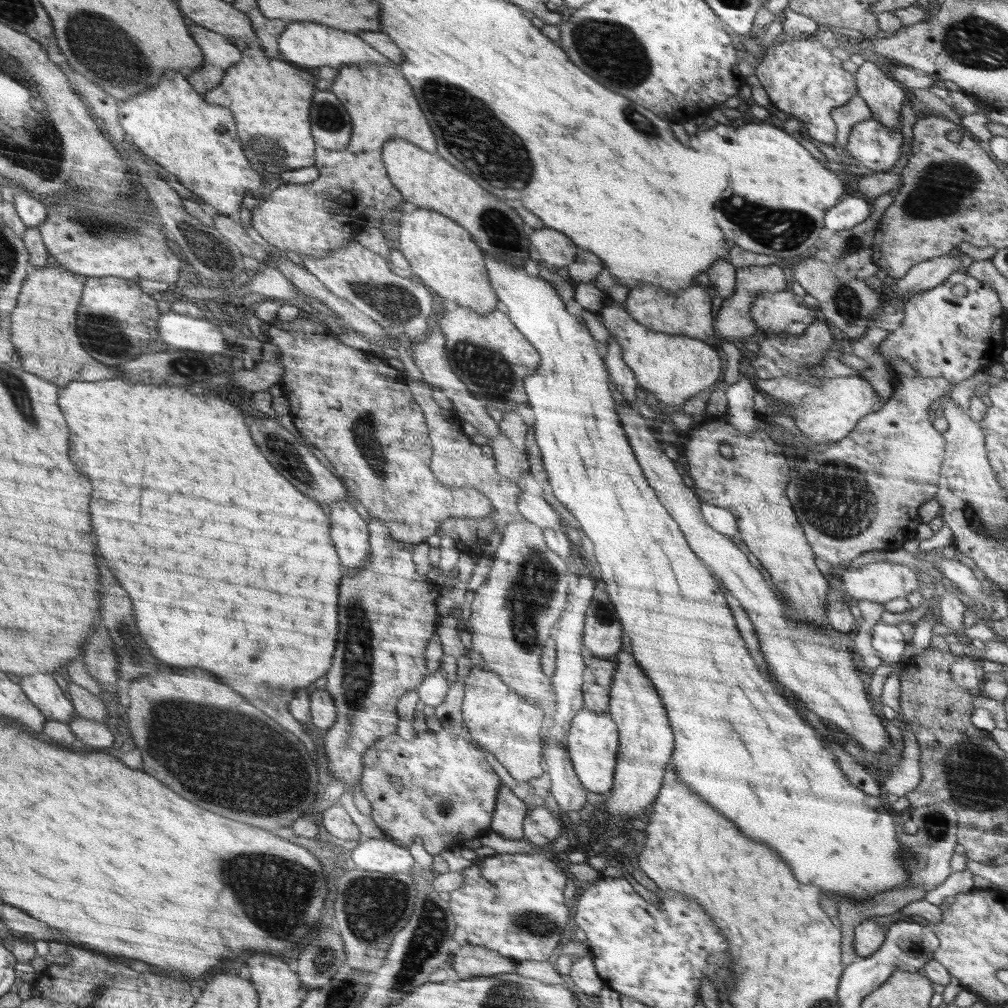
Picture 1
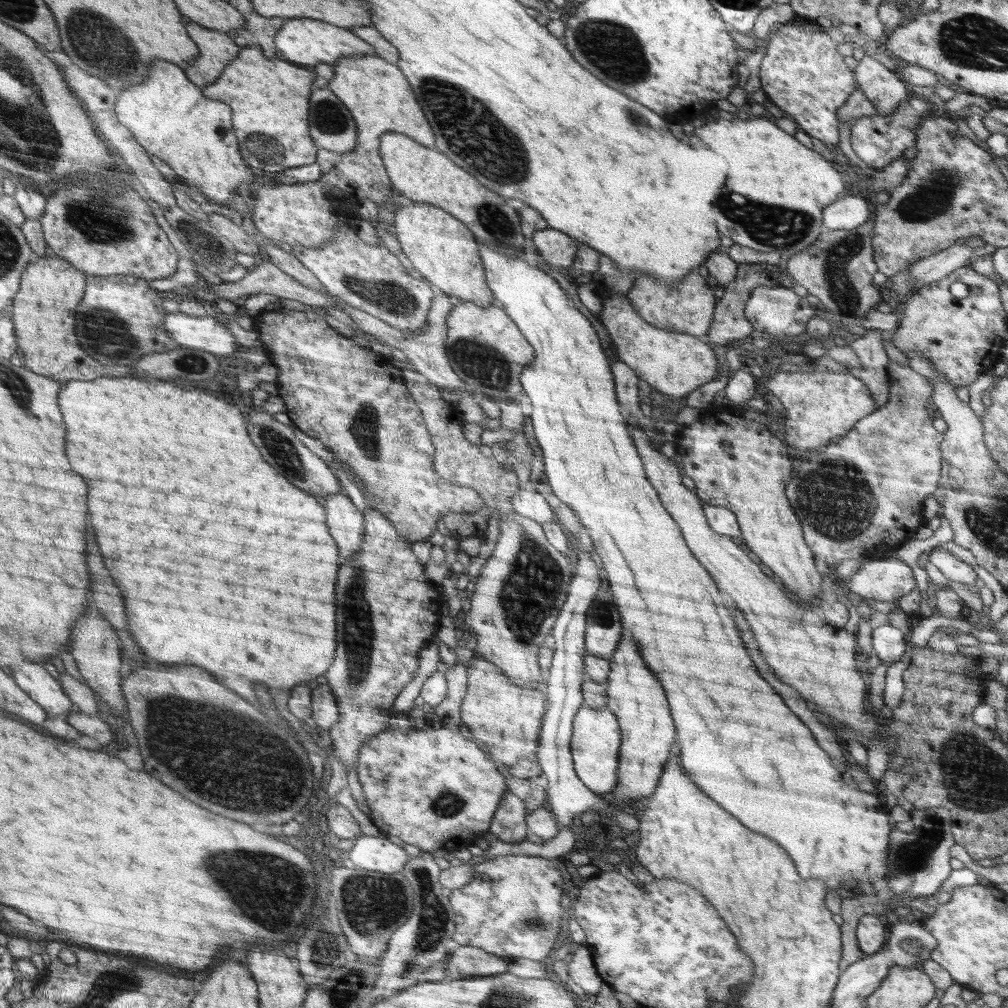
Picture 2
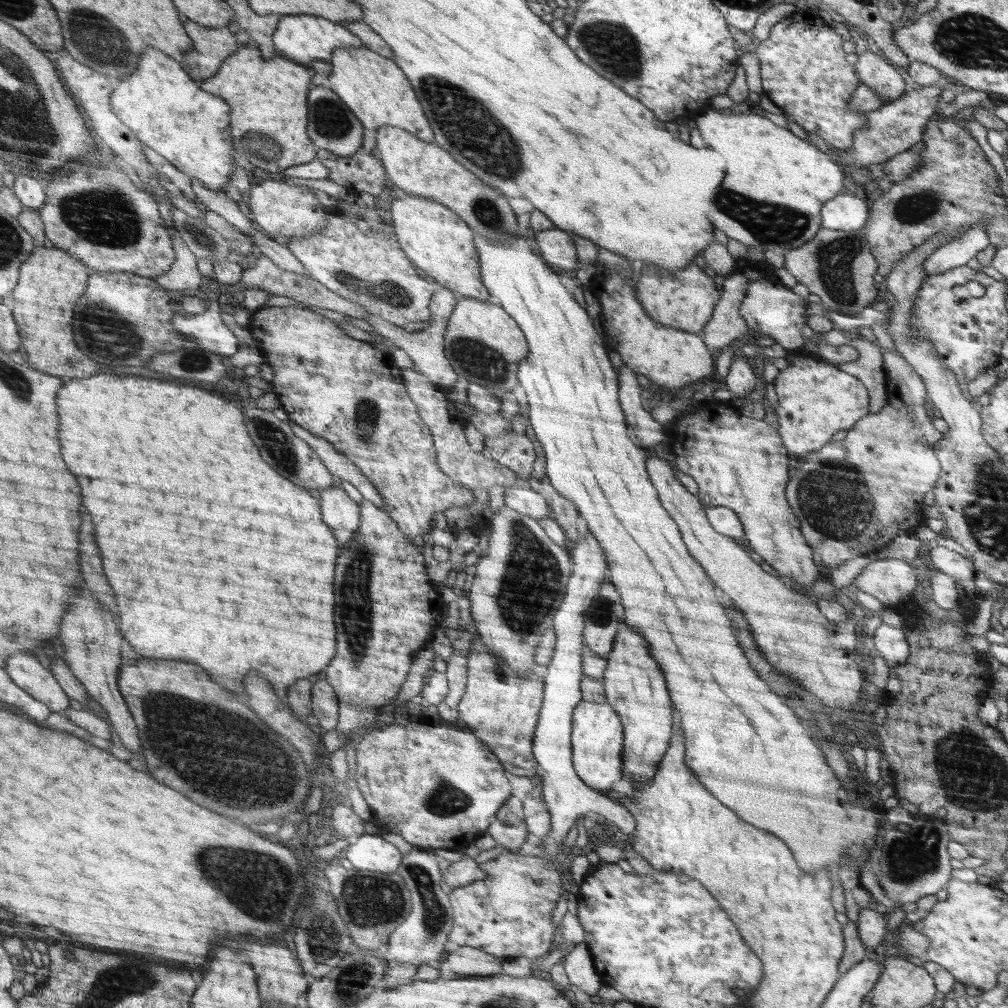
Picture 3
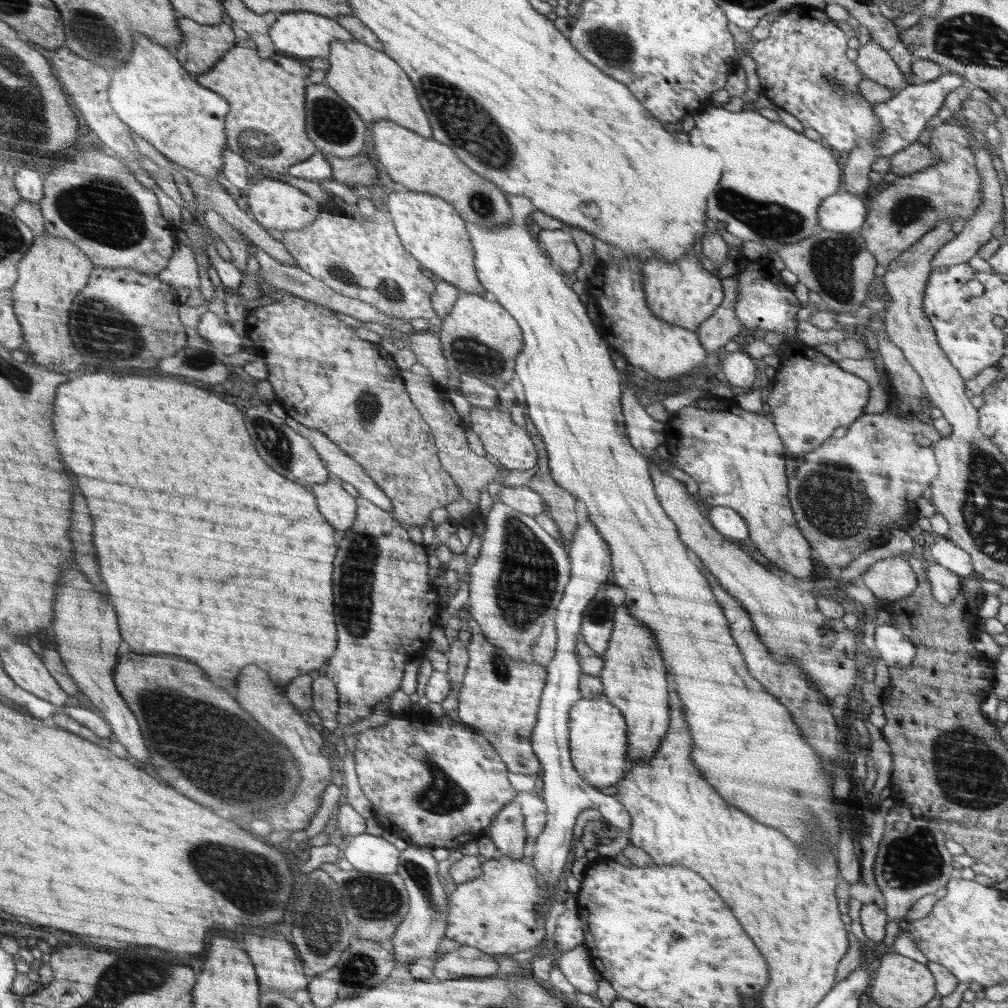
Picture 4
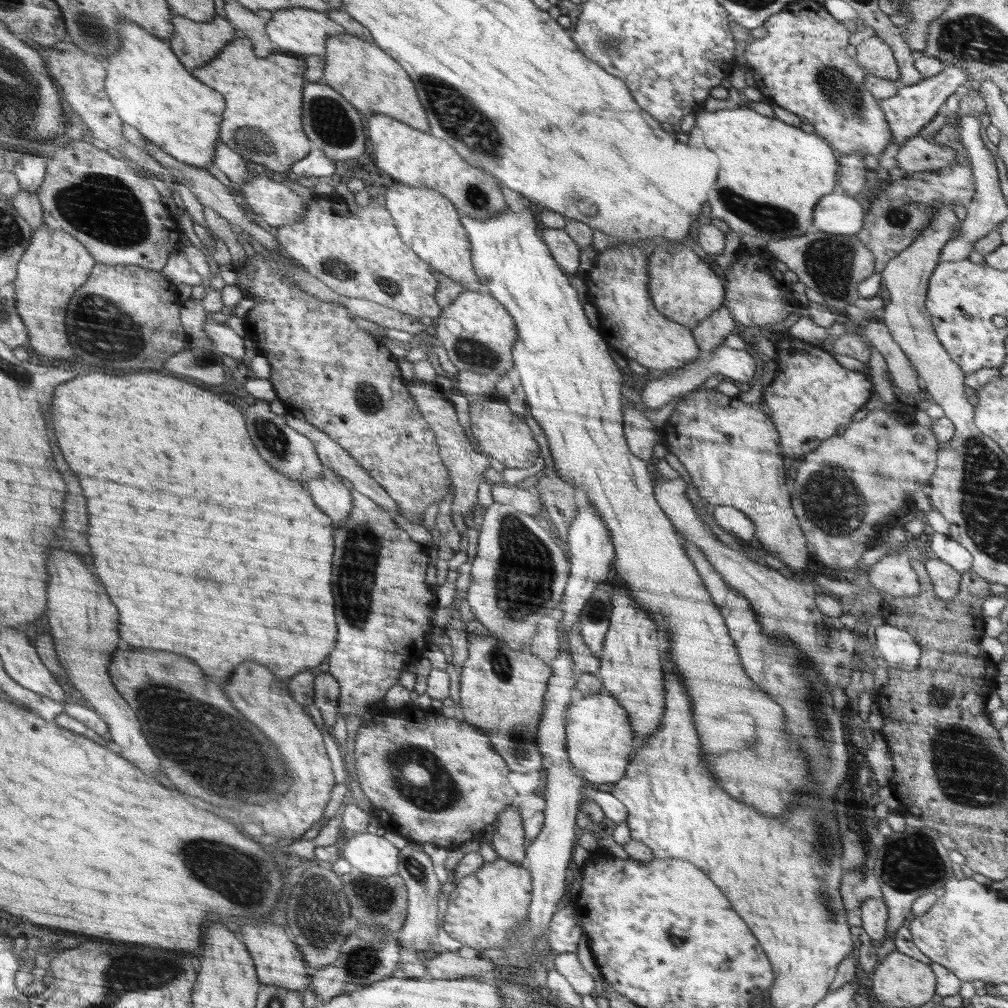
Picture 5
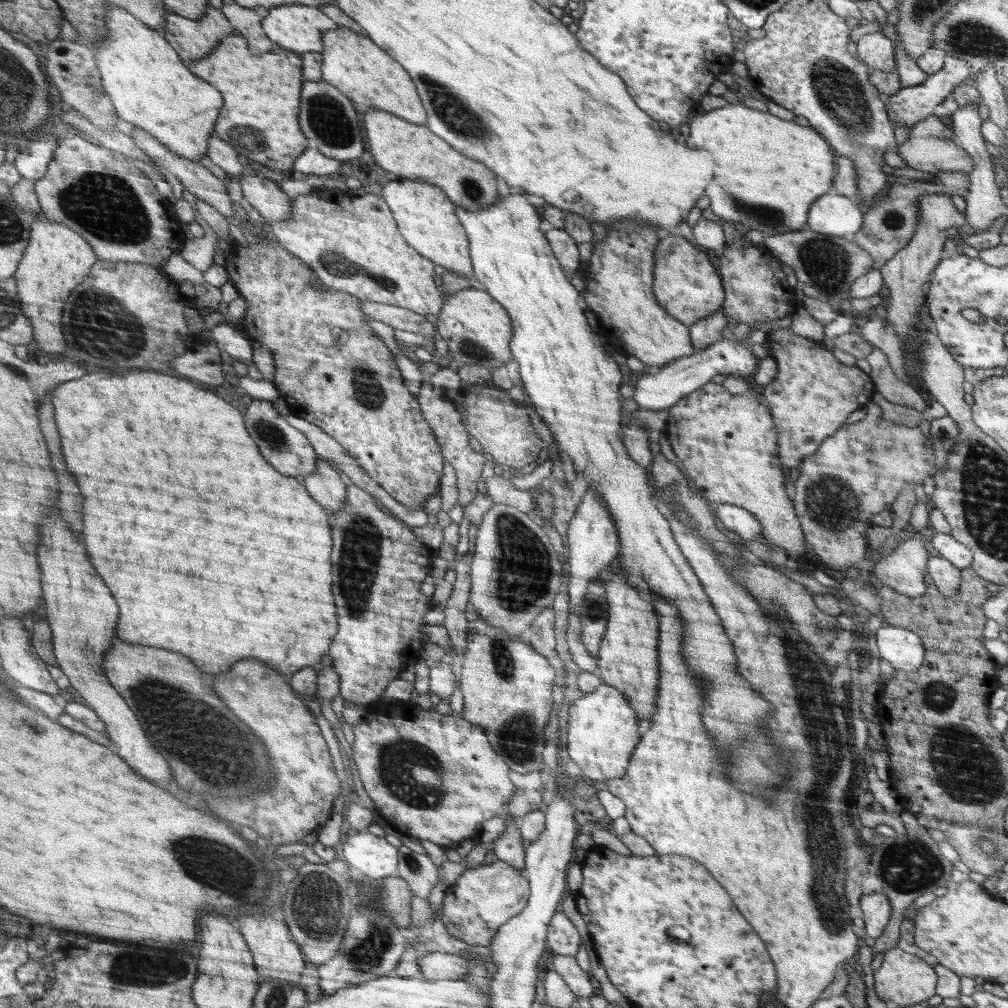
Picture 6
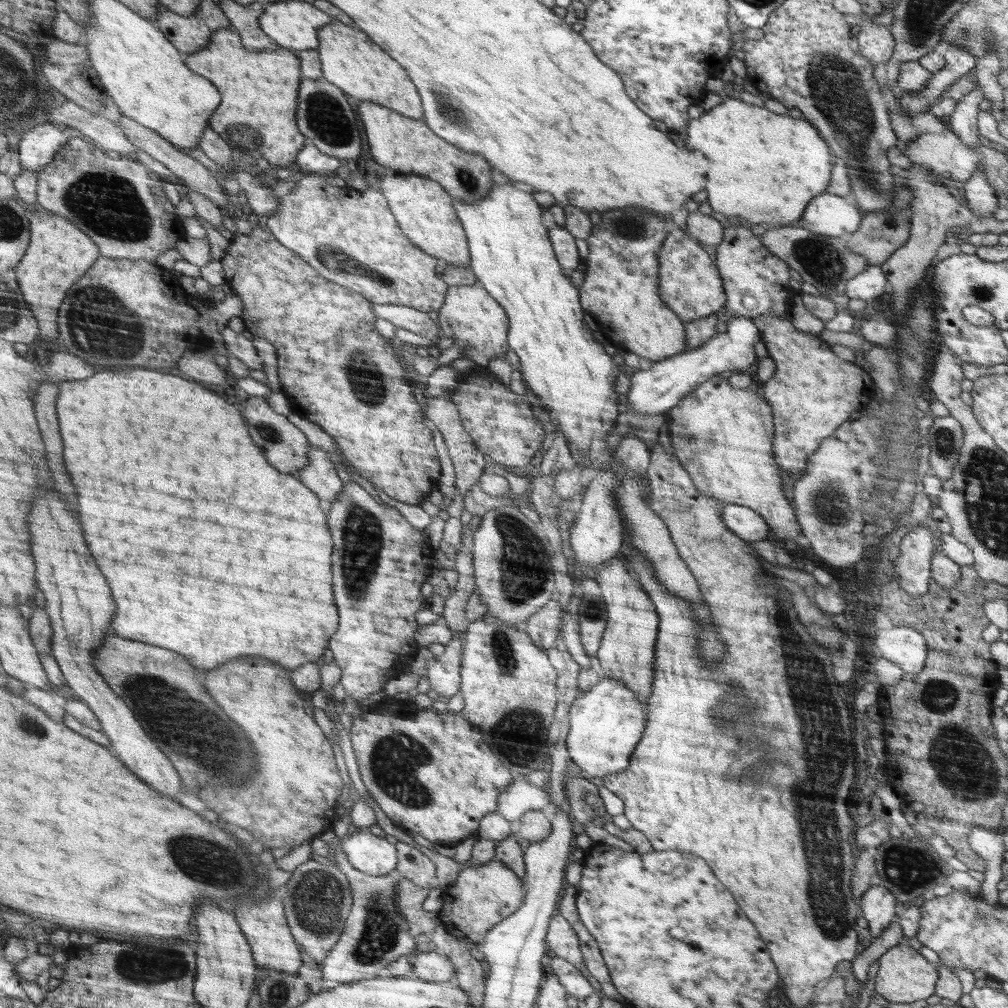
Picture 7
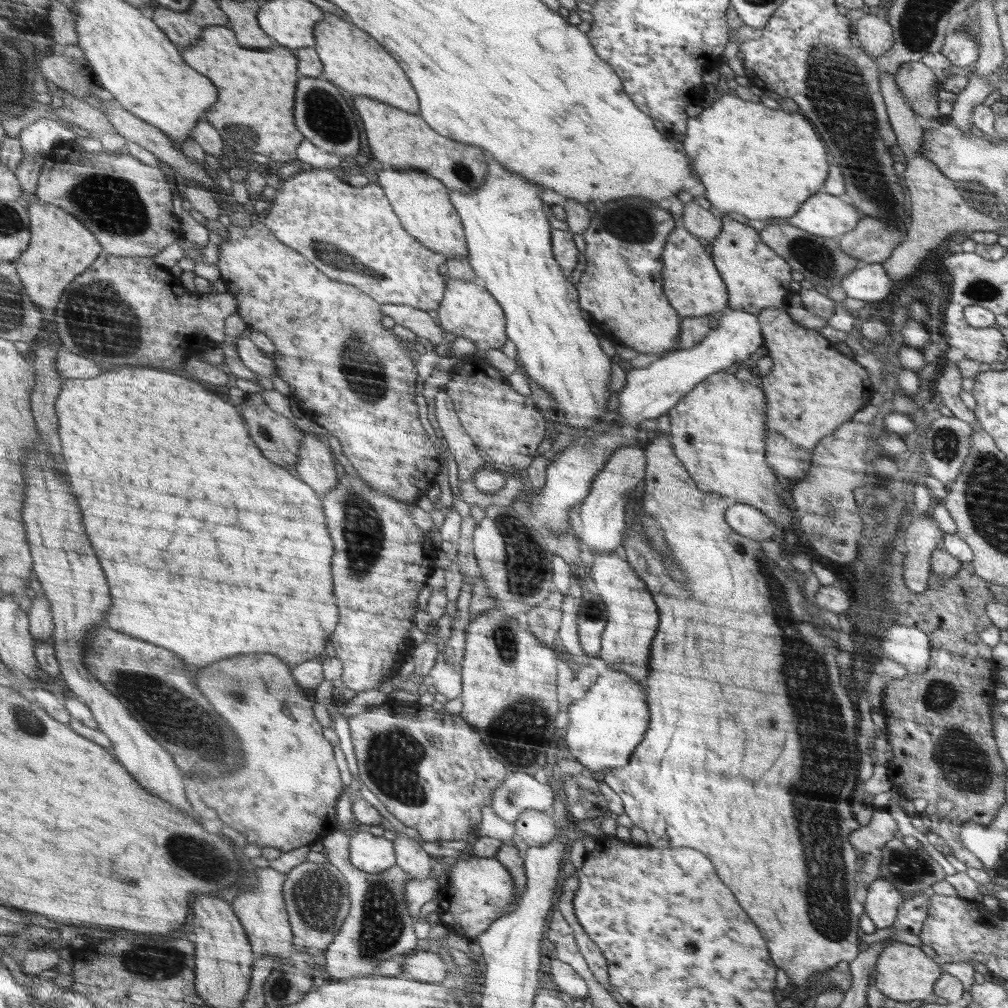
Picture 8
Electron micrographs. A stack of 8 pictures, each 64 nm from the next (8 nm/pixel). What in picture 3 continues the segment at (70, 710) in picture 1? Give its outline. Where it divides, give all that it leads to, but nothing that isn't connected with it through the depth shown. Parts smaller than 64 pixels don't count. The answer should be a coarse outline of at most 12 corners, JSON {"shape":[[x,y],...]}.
{"shape":[[32,654],[8,660],[16,684],[53,712],[75,705],[55,674]]}

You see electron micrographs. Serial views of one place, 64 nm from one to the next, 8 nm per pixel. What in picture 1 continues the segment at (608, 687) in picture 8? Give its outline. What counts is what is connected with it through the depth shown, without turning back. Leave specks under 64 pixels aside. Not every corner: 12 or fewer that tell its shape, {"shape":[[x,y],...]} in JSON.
{"shape":[[585,707],[565,745],[584,787],[609,794],[620,730]]}

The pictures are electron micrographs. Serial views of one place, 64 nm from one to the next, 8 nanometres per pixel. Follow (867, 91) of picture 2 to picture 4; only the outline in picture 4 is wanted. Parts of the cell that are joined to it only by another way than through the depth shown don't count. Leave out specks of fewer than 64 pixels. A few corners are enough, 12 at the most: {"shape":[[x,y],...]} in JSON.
{"shape":[[875,40],[855,63],[864,78],[888,87],[904,82],[893,57]]}

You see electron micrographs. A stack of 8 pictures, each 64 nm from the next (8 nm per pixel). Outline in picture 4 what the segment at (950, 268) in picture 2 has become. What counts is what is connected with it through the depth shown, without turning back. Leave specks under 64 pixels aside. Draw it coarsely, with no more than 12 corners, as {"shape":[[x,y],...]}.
{"shape":[[970,133],[983,203],[957,238],[933,256],[933,268],[968,262],[1004,219],[992,157]]}

